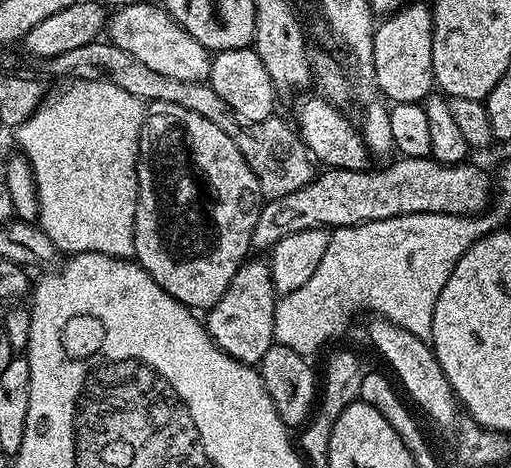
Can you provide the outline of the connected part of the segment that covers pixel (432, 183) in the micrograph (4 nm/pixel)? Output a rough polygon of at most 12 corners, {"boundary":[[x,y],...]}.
{"boundary":[[402,157],[323,168],[269,198],[251,246],[400,215],[473,217],[491,204],[480,166]]}

